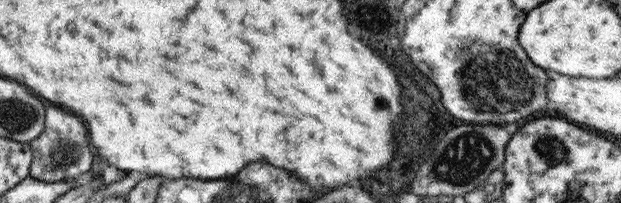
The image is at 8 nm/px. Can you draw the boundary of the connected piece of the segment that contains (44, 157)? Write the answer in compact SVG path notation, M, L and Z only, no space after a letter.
M46 106L42 133L29 144L32 151L29 176L44 182L70 181L90 170L92 154L86 140L87 130L76 116Z

